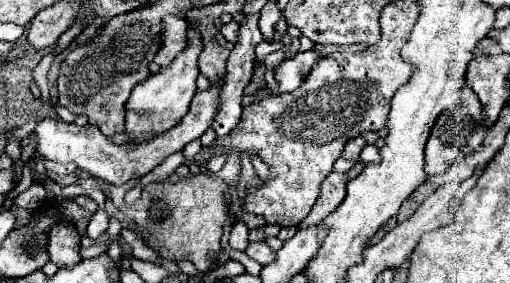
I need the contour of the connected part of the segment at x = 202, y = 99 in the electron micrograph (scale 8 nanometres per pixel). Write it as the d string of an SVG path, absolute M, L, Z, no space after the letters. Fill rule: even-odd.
M210 86L206 92L198 92L190 104L190 112L176 124L172 130L156 136L154 140L148 140L140 146L116 146L112 144L110 138L106 138L96 126L86 124L86 126L76 126L76 124L66 124L62 120L52 120L52 118L42 118L42 122L36 124L34 132L30 138L34 138L36 144L36 154L56 160L56 162L74 162L78 168L88 170L92 176L98 176L100 180L122 186L132 178L142 178L148 172L152 172L156 166L162 164L164 158L168 158L174 152L180 152L188 142L198 140L212 124L216 108L218 108L218 86Z

